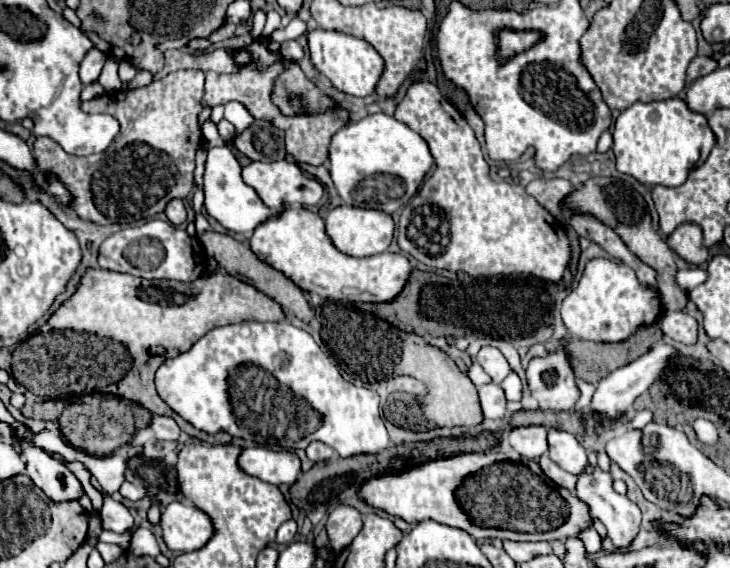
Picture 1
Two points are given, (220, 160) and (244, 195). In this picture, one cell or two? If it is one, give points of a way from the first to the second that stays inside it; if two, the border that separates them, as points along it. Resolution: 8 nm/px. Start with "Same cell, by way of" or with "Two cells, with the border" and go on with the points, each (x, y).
Same cell, by way of (230, 178)

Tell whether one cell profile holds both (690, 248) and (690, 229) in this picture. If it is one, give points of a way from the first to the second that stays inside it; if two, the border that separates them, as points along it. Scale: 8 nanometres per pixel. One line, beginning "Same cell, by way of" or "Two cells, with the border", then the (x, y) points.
Same cell, by way of (686, 240)

